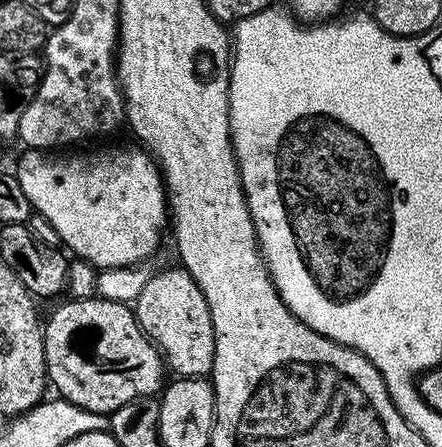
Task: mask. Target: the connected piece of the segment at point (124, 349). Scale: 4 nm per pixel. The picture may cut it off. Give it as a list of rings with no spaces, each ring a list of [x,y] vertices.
[[[92,298],[90,300],[72,300],[68,299],[67,304],[63,304],[60,308],[55,308],[51,312],[51,317],[46,317],[45,323],[42,325],[45,362],[47,363],[47,378],[50,387],[56,388],[58,395],[62,399],[68,400],[69,403],[75,404],[77,407],[85,409],[85,411],[110,414],[115,412],[119,407],[133,403],[144,398],[151,398],[156,395],[164,387],[163,372],[165,373],[165,361],[162,352],[155,347],[155,344],[141,330],[141,326],[137,322],[134,311],[128,305],[121,302],[113,302],[112,300],[100,300]]]

